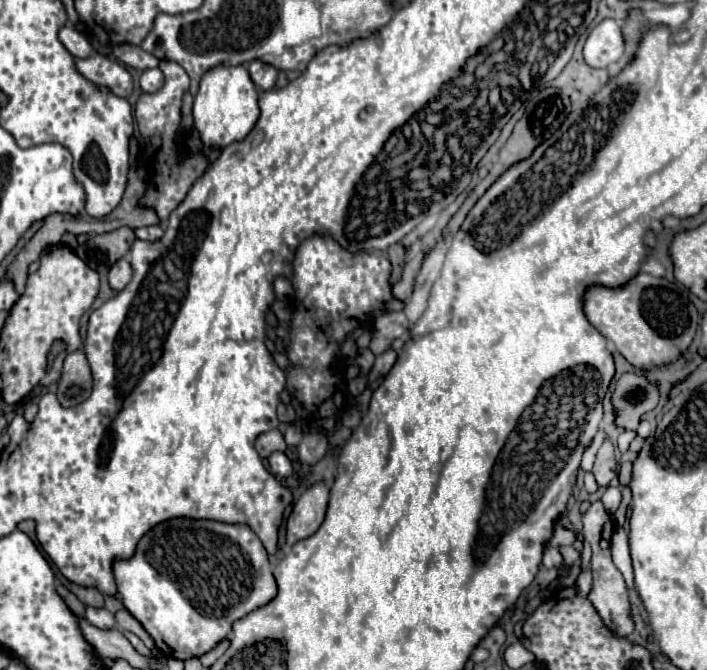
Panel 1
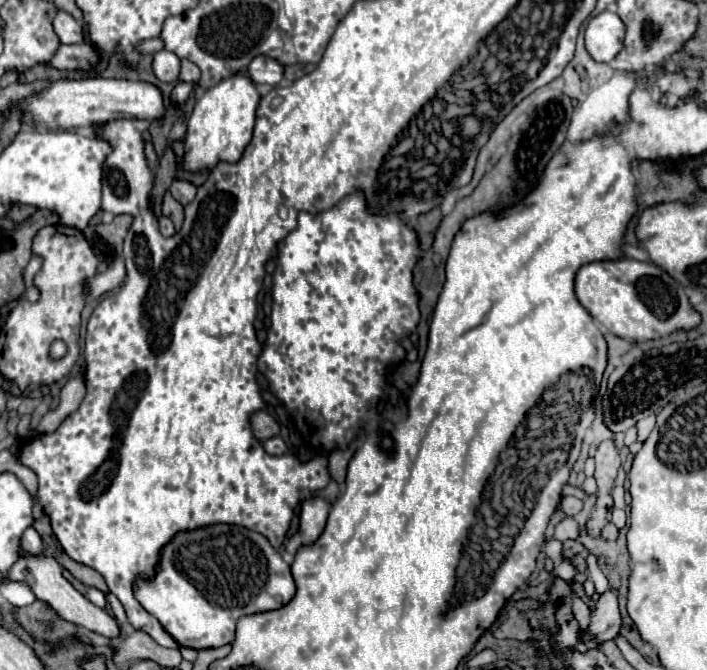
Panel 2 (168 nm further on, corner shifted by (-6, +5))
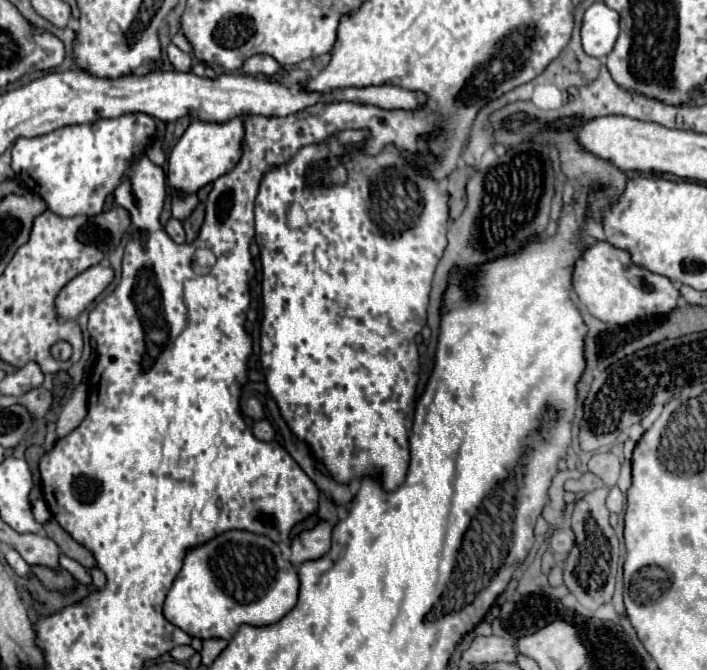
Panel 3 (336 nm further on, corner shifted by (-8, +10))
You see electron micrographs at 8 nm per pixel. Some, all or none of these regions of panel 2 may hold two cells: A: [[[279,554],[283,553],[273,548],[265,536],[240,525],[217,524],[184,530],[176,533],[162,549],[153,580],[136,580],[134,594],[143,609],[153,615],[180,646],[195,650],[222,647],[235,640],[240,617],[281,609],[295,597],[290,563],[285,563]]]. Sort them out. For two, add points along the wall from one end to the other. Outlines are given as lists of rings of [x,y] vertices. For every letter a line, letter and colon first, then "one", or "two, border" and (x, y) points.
A: one

